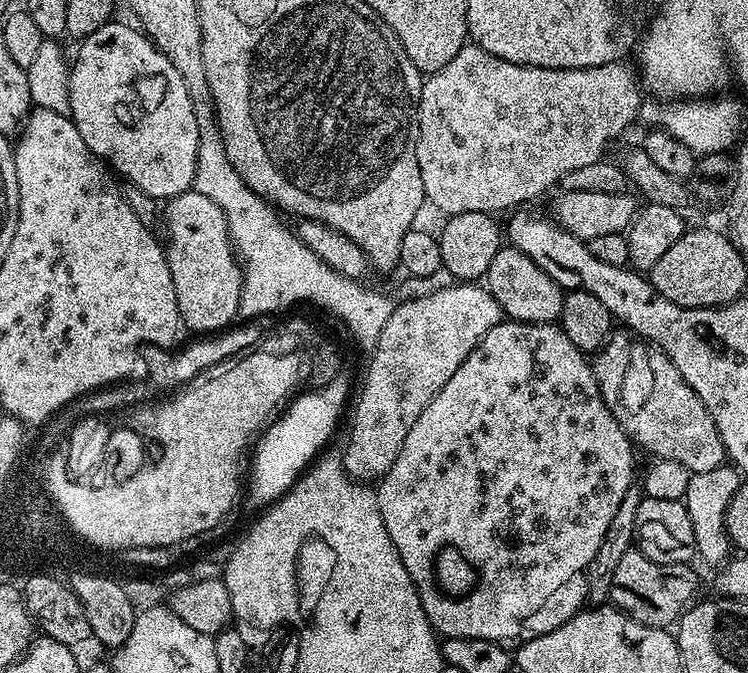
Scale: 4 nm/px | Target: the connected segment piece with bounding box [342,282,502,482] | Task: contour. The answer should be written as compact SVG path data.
M455 282L449 288L425 297L397 303L382 330L382 338L378 338L375 348L371 349L372 361L364 376L364 389L352 412L352 429L348 432L348 445L344 448L342 463L353 480L376 482L388 473L390 466L394 466L394 458L398 458L398 450L402 450L402 442L406 442L406 434L410 434L410 426L418 422L418 414L426 410L430 398L434 398L434 394L450 382L454 370L466 362L478 342L482 342L485 334L501 320L498 302L487 287L476 282Z

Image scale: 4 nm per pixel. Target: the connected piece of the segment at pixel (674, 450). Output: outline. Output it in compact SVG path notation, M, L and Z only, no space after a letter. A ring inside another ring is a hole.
M613 335L604 347L595 353L594 371L610 414L614 414L622 430L628 433L629 440L637 449L645 448L646 451L653 452L651 455L655 459L678 462L691 473L721 467L726 460L724 443L718 434L718 426L714 426L714 418L710 418L706 406L702 406L702 398L694 394L694 390L685 382L674 362L663 350L635 335L623 335Z

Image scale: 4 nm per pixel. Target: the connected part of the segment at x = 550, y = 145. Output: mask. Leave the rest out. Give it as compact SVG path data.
M468 42L442 70L431 73L425 79L420 95L420 128L416 132L416 153L418 154L418 170L422 178L424 194L429 205L433 204L445 217L471 212L486 212L489 214L507 213L517 206L524 206L527 200L543 194L547 188L559 185L574 170L582 166L590 166L590 162L598 162L607 152L608 143L615 136L620 136L633 123L637 123L642 103L642 84L637 73L627 68L627 63L617 62L590 66L589 68L531 68L528 64L506 62L478 45Z

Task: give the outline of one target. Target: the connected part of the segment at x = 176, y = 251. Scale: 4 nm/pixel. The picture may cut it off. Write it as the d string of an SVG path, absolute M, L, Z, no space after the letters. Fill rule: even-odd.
M189 190L172 197L162 208L162 228L168 231L168 240L166 239L166 255L168 257L168 265L170 266L170 278L174 278L174 294L178 302L178 310L180 311L180 323L185 329L188 328L192 334L216 334L221 330L227 329L233 323L232 319L237 319L240 310L240 295L242 294L242 286L244 285L244 273L241 265L238 263L238 257L232 246L232 239L228 233L228 223L224 217L224 212L214 202L210 202L210 198L206 198L206 194L198 194L194 190Z

